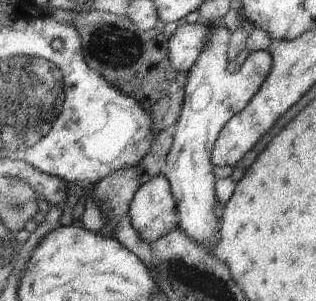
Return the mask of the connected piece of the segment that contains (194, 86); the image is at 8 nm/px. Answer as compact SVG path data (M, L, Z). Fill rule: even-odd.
M222 19L207 21L204 25L209 27L209 39L188 72L187 85L184 88L185 99L179 120L173 128L172 147L161 173L170 184L177 205L179 230L193 243L219 257L220 220L214 213L217 203L216 179L210 157L213 145L225 123L249 105L249 101L267 79L273 61L269 52L254 51L238 71L227 71L229 62L226 54L232 33L223 24Z

